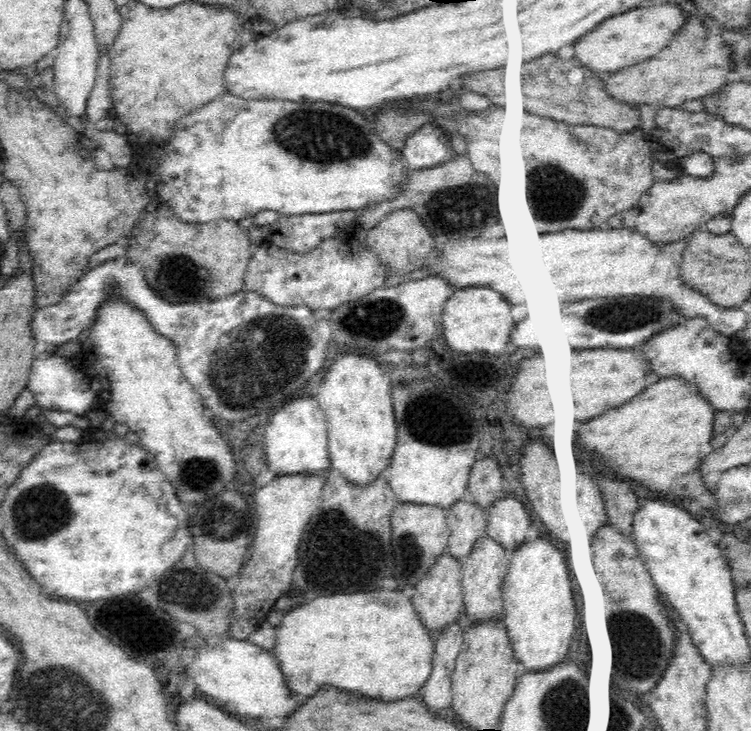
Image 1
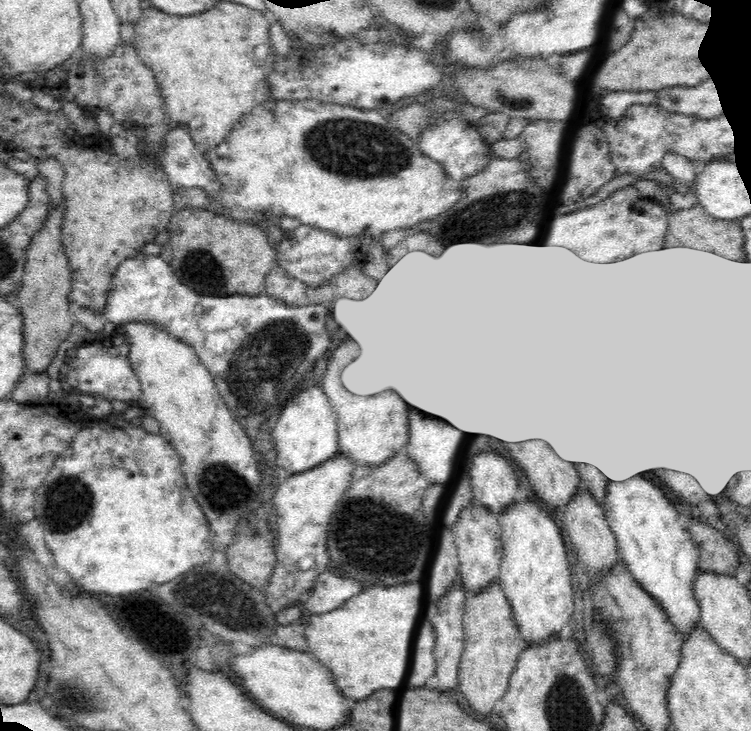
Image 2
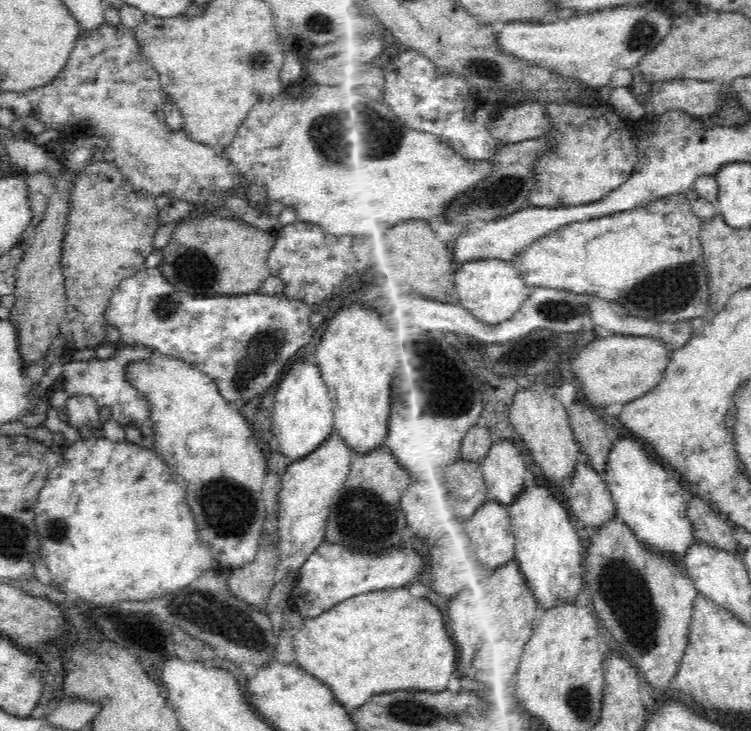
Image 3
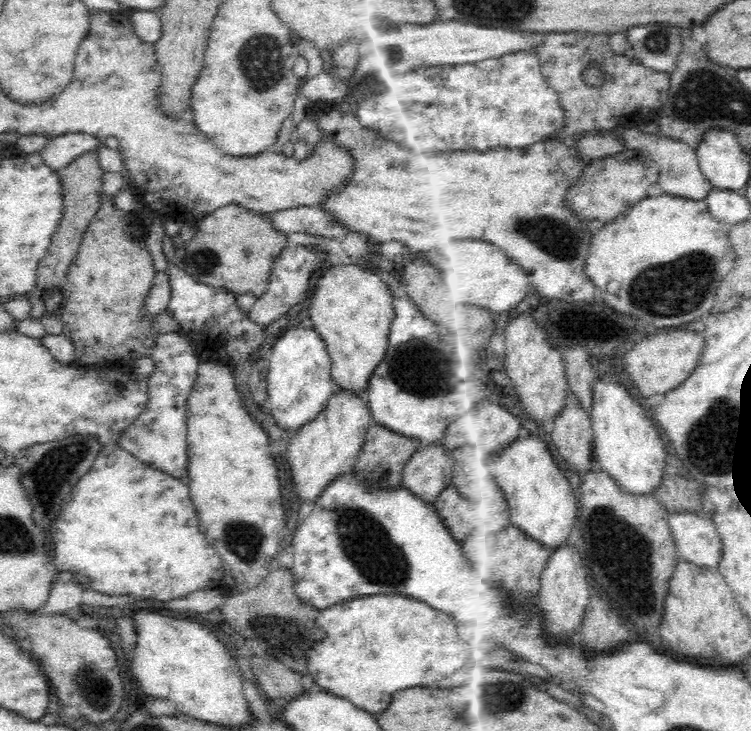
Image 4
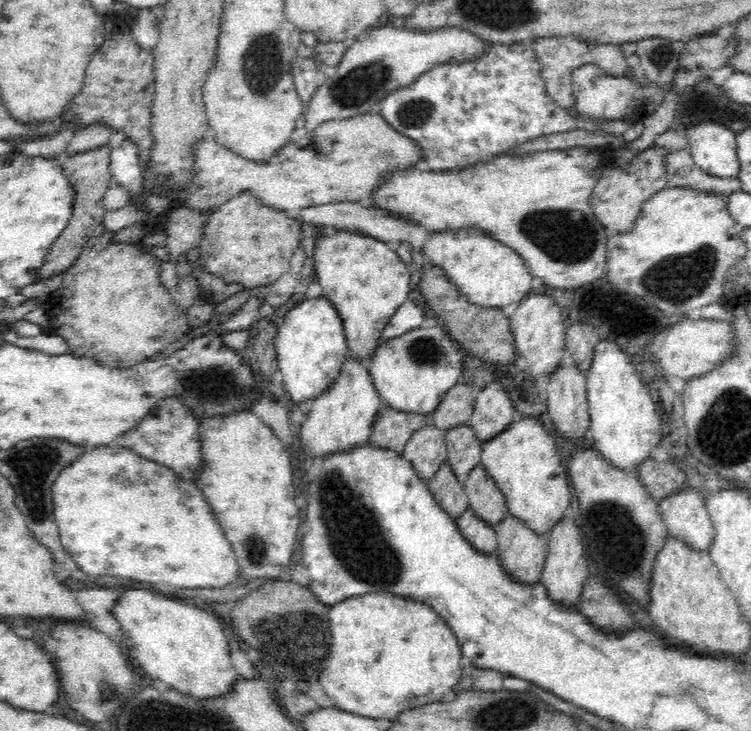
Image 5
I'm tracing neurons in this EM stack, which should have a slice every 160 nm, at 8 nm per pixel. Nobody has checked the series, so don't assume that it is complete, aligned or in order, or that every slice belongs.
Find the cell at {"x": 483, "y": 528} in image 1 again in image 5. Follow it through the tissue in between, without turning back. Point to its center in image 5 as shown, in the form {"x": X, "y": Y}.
{"x": 465, "y": 452}

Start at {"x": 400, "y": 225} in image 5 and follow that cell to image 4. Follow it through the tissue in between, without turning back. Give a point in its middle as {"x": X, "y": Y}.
{"x": 309, "y": 220}

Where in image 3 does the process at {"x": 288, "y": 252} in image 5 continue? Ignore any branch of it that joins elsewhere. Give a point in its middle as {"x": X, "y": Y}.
{"x": 212, "y": 256}

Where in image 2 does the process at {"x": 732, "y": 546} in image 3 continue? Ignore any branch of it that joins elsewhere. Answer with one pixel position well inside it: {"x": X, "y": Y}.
{"x": 718, "y": 556}

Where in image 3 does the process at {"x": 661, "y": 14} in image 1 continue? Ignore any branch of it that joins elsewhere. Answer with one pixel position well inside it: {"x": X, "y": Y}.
{"x": 592, "y": 47}

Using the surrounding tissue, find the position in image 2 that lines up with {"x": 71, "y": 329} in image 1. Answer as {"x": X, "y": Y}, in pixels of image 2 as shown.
{"x": 100, "y": 317}

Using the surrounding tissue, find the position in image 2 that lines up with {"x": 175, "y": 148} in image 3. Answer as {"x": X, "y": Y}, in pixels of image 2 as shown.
{"x": 185, "y": 145}

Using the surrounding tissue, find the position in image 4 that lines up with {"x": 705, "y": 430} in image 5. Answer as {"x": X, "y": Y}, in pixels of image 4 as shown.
{"x": 703, "y": 433}

